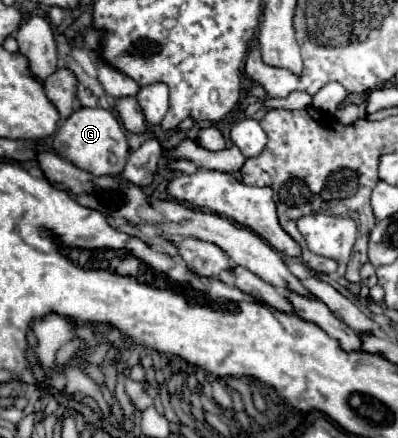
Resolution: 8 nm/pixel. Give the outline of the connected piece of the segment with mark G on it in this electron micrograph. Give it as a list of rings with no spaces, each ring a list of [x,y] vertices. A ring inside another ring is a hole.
[[[80,108],[76,110],[54,136],[54,152],[76,164],[84,172],[92,172],[94,176],[120,176],[124,164],[128,162],[128,142],[120,122],[114,118],[112,112],[100,108]]]

